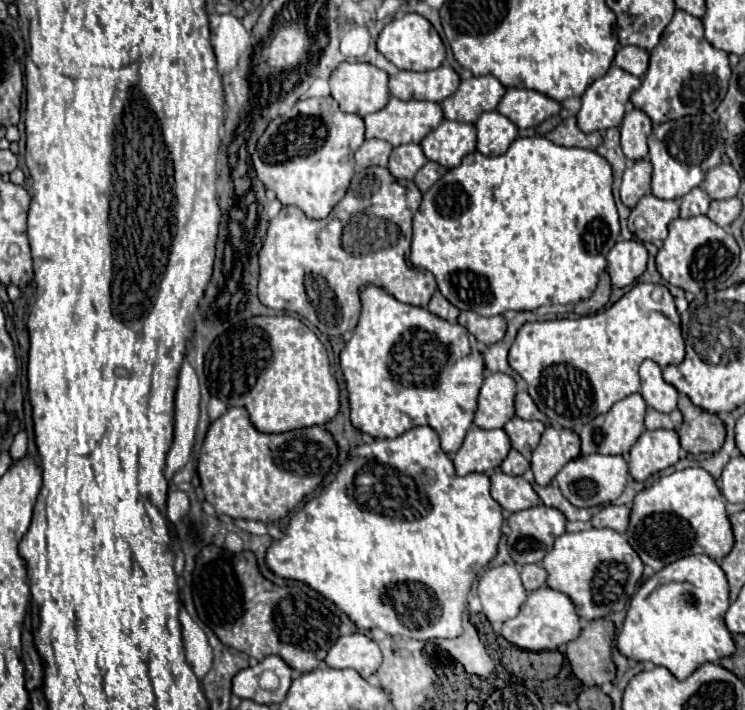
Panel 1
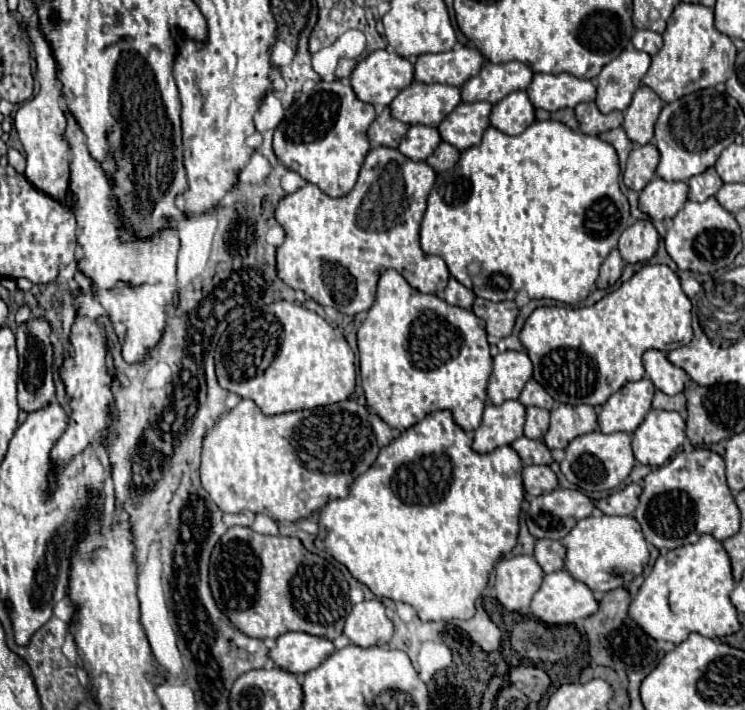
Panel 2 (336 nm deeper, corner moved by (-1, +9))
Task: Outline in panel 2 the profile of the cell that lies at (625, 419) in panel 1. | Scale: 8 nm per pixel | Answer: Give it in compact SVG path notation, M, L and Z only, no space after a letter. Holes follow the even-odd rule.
M644 377L634 383L626 383L620 391L616 391L600 409L598 425L602 433L632 433L642 421L644 415L652 409L654 383Z

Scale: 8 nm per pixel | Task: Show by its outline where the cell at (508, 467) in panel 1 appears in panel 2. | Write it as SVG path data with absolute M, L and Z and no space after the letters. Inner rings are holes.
M520 437L512 443L512 447L516 449L516 453L520 455L524 465L550 465L554 461L552 453L550 453L550 449L546 447L544 441Z

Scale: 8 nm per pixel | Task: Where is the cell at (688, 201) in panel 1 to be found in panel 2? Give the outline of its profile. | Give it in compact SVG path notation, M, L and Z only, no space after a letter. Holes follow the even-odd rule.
M710 167L704 173L692 177L688 181L688 185L690 185L690 191L688 191L690 201L706 201L708 197L718 193L718 189L722 187L722 179L718 177L716 169Z

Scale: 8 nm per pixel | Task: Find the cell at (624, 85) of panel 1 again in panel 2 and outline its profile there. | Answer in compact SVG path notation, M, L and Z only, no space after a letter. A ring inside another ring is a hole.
M634 47L624 49L614 61L610 61L596 77L596 105L600 111L624 111L632 103L632 95L640 87L640 81L646 75L648 67L650 55L636 51Z

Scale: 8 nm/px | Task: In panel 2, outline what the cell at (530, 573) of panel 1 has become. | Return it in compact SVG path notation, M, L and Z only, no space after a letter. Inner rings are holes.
M554 539L536 541L534 557L536 557L538 565L544 569L544 573L560 571L564 567L564 555L566 555L566 547L560 541L554 541Z

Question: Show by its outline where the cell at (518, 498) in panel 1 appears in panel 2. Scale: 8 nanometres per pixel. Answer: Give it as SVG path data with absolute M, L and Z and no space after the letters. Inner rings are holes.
M528 465L522 471L524 489L528 495L544 495L558 487L558 479L548 465Z

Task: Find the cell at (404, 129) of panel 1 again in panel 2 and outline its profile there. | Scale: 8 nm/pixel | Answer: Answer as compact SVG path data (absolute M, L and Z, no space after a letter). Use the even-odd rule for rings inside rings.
M410 83L400 95L390 103L392 117L408 125L430 125L438 127L440 121L454 111L462 101L460 89L440 83Z

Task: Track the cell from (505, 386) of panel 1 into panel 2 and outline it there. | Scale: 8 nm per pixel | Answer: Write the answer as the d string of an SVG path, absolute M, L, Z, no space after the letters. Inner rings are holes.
M502 351L494 357L494 371L490 375L488 381L488 399L494 405L504 403L506 399L518 399L520 391L524 389L524 385L528 383L528 379L532 377L532 361L524 351Z

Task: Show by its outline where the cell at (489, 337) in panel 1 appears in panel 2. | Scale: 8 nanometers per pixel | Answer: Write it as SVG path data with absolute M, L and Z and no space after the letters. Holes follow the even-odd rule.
M476 299L474 301L474 315L486 321L488 335L494 337L508 337L512 333L518 307L514 301L500 301L492 303L488 299Z

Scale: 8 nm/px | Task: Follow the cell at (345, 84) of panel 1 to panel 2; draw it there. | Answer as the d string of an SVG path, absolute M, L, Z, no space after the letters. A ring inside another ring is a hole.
M386 49L364 57L352 73L352 89L360 101L390 105L392 99L412 83L414 65Z

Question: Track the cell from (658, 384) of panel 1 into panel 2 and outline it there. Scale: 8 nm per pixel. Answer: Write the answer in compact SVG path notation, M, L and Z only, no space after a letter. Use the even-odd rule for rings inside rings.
M648 349L644 353L644 369L646 375L652 379L656 389L664 391L666 395L676 395L682 393L684 383L688 381L688 375L684 369L674 367L664 351L658 349Z

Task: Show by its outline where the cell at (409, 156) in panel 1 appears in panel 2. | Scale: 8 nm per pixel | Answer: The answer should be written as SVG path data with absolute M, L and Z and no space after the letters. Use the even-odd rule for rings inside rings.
M412 125L398 149L414 161L424 161L440 145L440 141L442 139L440 139L440 133L436 127Z

